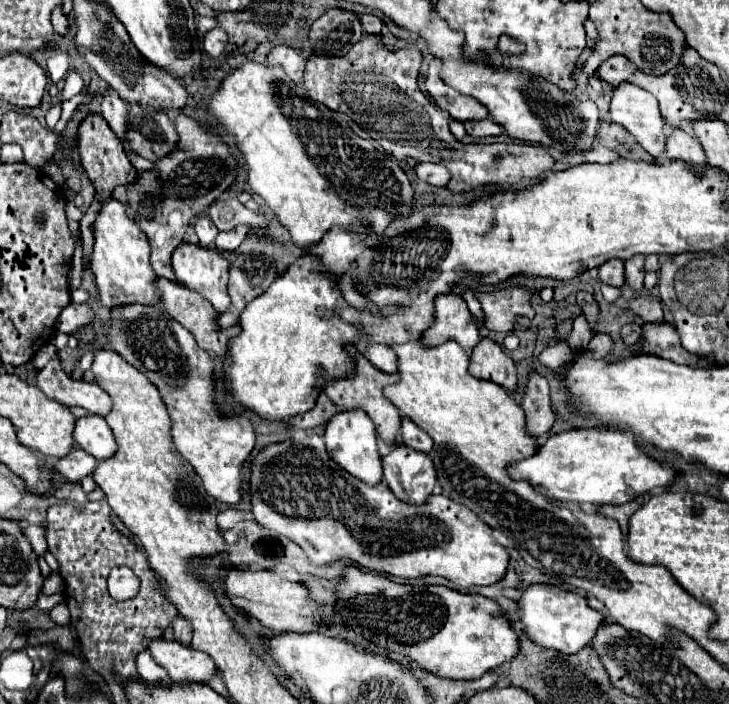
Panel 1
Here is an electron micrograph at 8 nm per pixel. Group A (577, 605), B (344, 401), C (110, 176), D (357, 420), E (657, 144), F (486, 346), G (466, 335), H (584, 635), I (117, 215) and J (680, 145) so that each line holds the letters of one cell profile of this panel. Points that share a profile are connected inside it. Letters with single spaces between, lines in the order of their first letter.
A H
B
C
D
E
F
G
I
J

